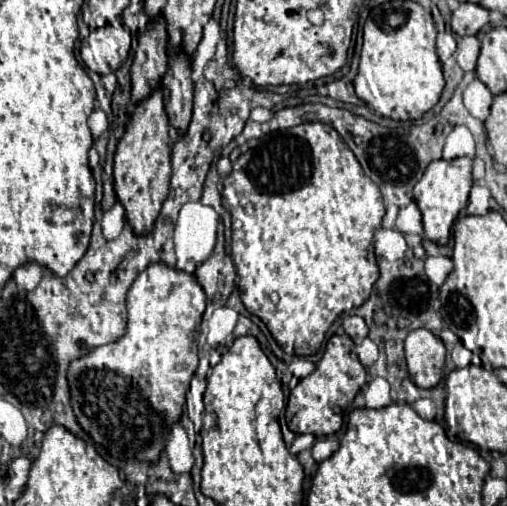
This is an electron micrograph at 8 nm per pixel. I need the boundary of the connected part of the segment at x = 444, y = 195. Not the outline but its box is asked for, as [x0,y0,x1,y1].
[414,158,472,244]

